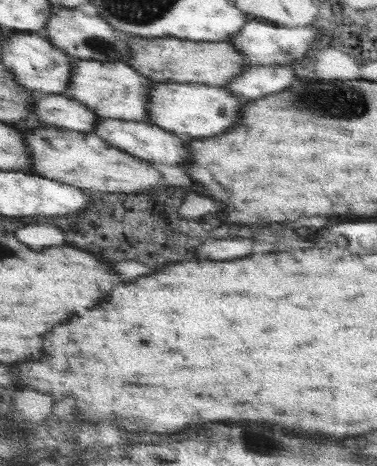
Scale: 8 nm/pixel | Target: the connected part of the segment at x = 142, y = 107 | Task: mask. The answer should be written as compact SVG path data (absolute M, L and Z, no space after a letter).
M82 60L76 66L72 66L73 79L70 88L65 95L70 96L88 108L102 119L121 119L125 121L147 122L150 116L148 110L148 94L153 91L155 82L127 65L126 62L100 62Z

